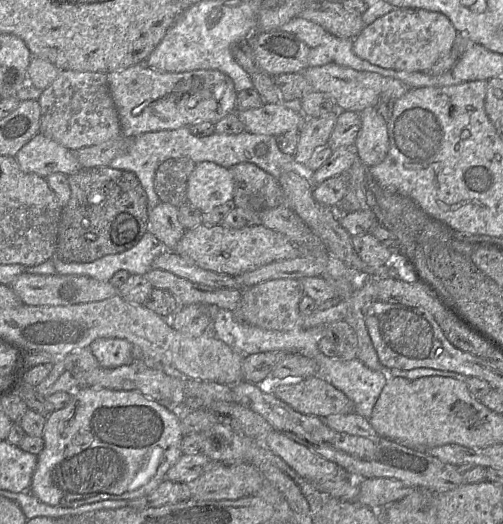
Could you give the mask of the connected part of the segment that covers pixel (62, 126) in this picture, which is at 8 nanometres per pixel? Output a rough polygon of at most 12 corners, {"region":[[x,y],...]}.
{"region":[[60,71],[39,132],[69,150],[121,136],[107,73]]}

